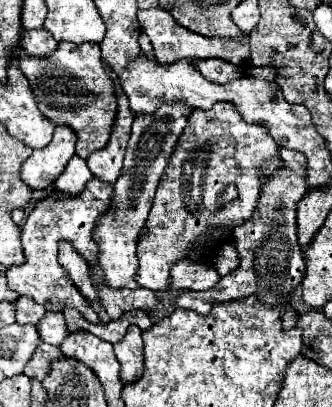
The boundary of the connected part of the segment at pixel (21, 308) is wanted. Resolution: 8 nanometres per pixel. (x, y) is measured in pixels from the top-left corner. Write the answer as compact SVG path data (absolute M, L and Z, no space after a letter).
M20 296L16 302L16 322L18 324L36 324L44 318L46 310L36 304L32 298L28 296Z

